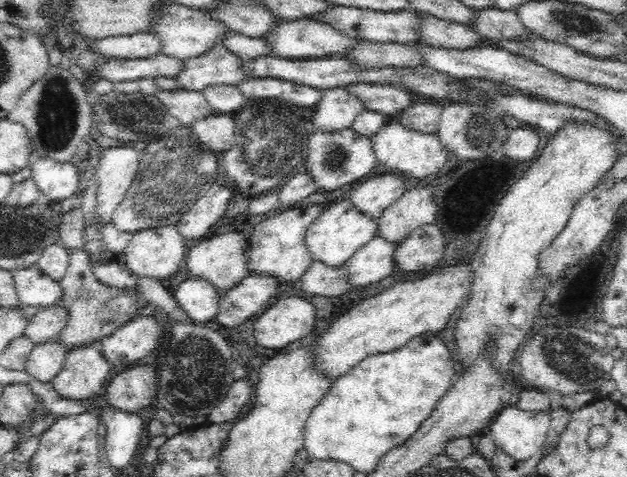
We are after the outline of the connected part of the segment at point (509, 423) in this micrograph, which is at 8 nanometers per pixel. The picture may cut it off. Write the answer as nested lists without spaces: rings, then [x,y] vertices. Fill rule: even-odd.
[[[509,405],[494,417],[486,431],[496,447],[516,461],[526,461],[545,445],[550,412],[521,410]]]

